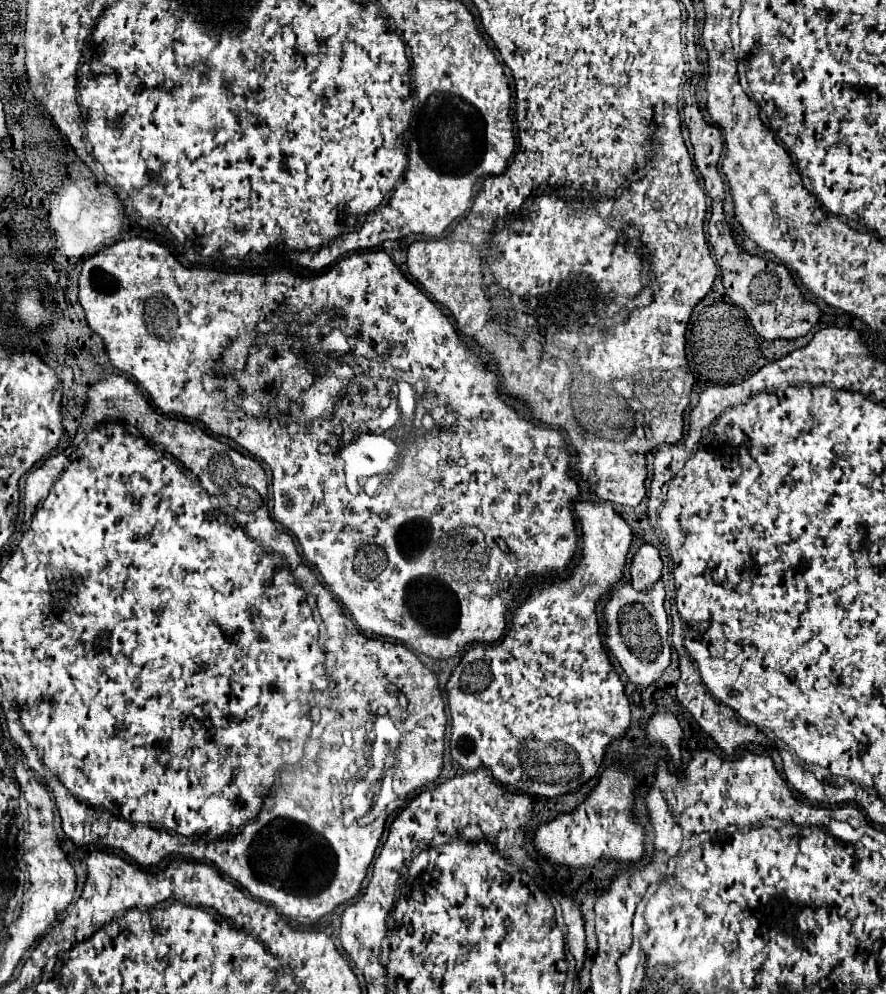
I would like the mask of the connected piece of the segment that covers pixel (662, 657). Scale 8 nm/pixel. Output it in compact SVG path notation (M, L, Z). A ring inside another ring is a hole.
M630 582L618 588L604 606L606 620L606 644L618 658L628 680L638 688L644 688L660 678L662 670L670 664L668 644L668 618L664 610L664 584L654 582L648 590L636 590Z

